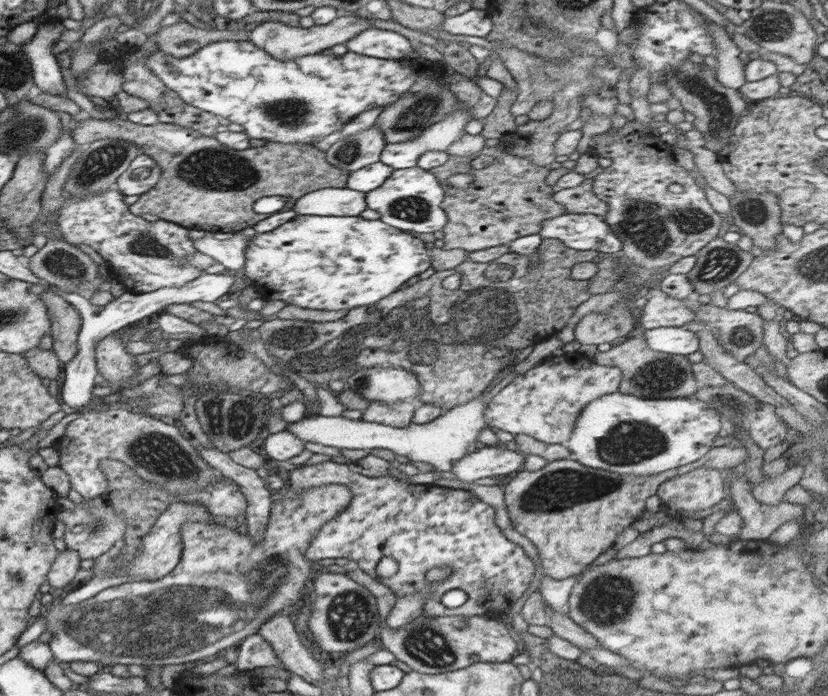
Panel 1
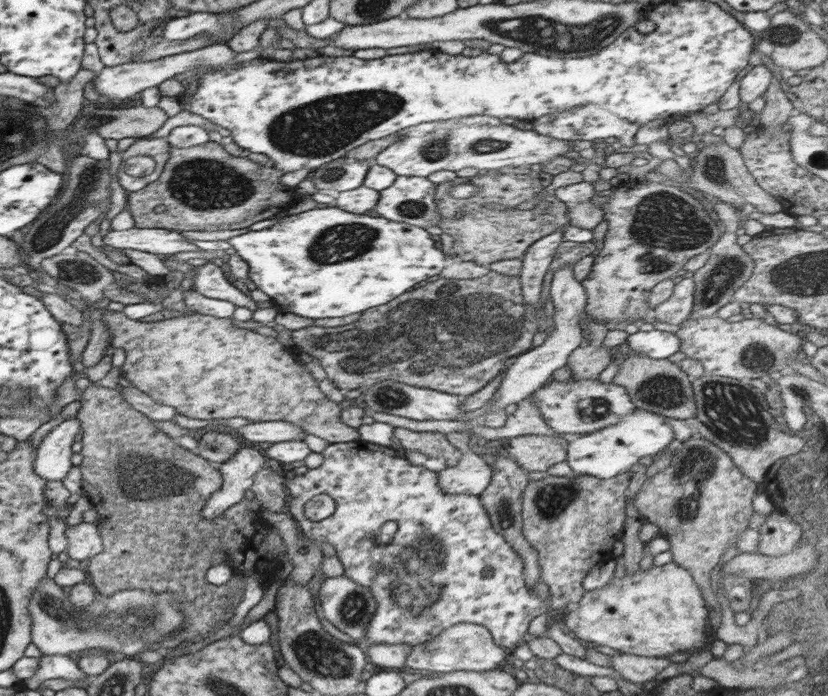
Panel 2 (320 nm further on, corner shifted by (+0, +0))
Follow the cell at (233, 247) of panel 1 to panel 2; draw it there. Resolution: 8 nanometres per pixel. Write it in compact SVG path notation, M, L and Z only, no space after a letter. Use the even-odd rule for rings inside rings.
M132 227L128 230L110 231L102 242L106 247L116 250L132 249L157 256L171 256L182 252L198 252L196 242L188 242L178 231L152 228Z

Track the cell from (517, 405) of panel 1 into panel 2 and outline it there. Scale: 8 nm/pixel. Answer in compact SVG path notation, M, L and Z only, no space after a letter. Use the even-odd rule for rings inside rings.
M550 379L529 397L535 402L548 426L551 426L556 434L564 435L591 433L614 426L635 409L635 404L628 397L624 387L614 382L602 384L598 379L569 382Z

